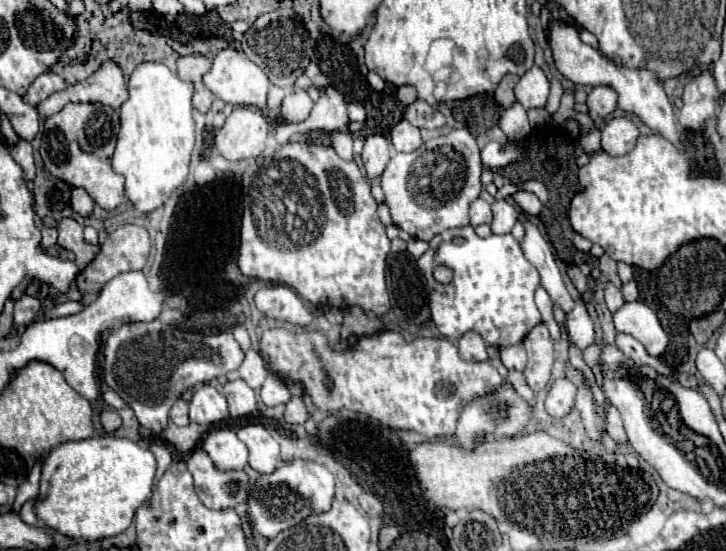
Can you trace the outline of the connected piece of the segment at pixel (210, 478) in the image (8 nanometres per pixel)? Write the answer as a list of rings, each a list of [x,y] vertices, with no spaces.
[[[197,448],[187,460],[187,468],[193,474],[195,490],[207,508],[237,508],[245,504],[249,478],[243,470],[219,472],[205,450]]]

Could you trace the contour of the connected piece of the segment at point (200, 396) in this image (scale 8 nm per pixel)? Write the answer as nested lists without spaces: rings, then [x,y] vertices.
[[[211,384],[201,386],[193,394],[193,398],[189,402],[189,418],[193,422],[203,424],[203,426],[209,426],[209,424],[215,424],[215,422],[225,420],[227,416],[229,416],[227,400]]]

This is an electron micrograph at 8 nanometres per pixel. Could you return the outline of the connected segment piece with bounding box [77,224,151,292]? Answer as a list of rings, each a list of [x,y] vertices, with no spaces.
[[[133,224],[119,226],[101,244],[101,250],[95,256],[95,260],[77,276],[77,288],[81,292],[99,292],[101,284],[107,284],[117,274],[131,272],[131,270],[141,270],[145,266],[145,262],[147,262],[149,248],[151,248],[151,240],[149,240],[149,234],[147,234],[147,230],[143,226],[133,226]]]

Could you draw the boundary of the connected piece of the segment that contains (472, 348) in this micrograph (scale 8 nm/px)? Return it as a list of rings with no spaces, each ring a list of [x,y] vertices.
[[[465,332],[459,342],[459,356],[463,360],[475,360],[475,362],[485,362],[487,360],[487,350],[483,344],[483,338],[477,332]]]

